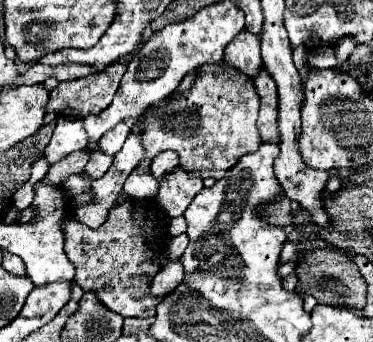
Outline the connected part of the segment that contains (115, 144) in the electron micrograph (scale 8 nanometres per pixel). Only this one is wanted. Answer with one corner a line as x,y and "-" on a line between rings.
126,121
118,123
114,129
110,129
108,133
102,135
102,139
100,139
100,143
98,143
100,151
106,153
106,155
116,155
116,153
122,149
128,133
130,133
130,125
128,125

